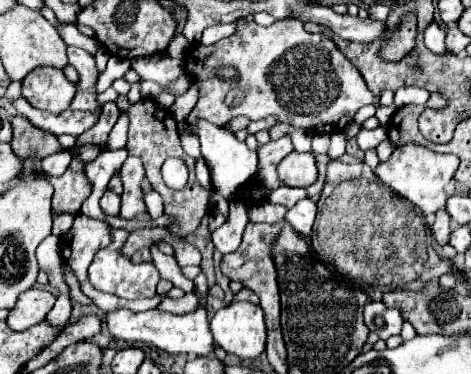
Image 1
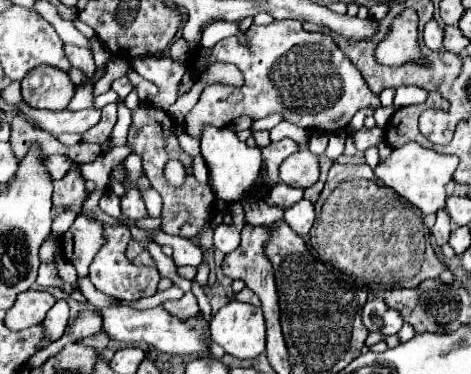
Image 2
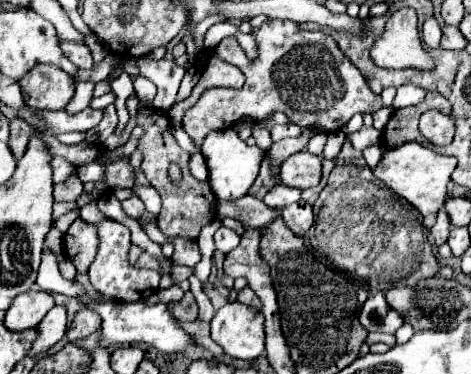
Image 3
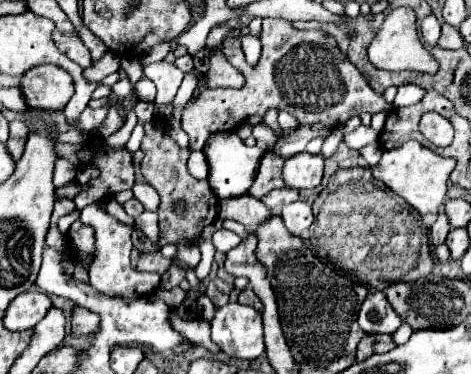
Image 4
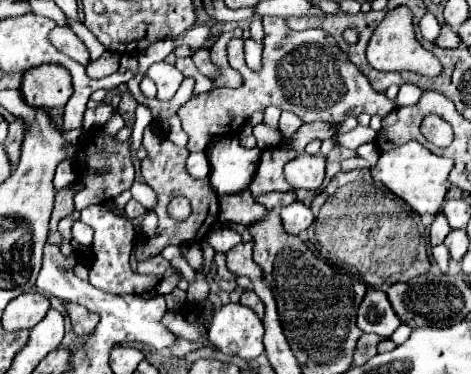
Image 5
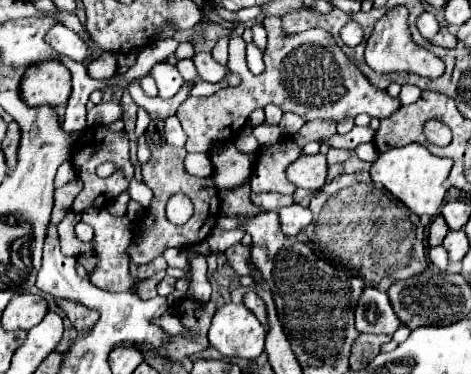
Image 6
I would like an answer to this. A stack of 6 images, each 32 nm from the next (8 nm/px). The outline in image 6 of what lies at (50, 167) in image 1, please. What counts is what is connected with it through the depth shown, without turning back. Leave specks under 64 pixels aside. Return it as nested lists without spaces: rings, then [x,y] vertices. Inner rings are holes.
[[[66,160],[66,162],[64,162],[64,164],[58,168],[58,172],[56,172],[54,186],[56,186],[56,188],[60,188],[60,186],[68,184],[70,180],[74,180],[74,176],[76,176],[76,170],[74,170],[72,162],[70,162],[70,160]]]

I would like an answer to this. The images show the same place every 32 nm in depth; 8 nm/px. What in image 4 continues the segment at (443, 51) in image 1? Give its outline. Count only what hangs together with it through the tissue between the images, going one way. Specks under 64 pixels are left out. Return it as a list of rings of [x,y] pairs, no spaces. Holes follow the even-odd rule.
[[[430,14],[430,16],[426,16],[426,18],[422,20],[422,38],[424,38],[424,42],[430,44],[430,46],[438,46],[440,24],[438,24],[438,20],[436,20],[434,14]]]

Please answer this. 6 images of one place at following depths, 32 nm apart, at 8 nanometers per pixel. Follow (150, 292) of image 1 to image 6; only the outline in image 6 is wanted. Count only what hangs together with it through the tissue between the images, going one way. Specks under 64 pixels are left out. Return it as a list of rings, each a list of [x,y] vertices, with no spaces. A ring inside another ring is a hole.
[[[88,208],[88,212],[82,212],[82,222],[94,228],[94,252],[98,256],[98,264],[90,274],[90,282],[94,286],[104,288],[108,292],[130,292],[130,290],[136,290],[140,282],[146,282],[146,280],[134,278],[128,268],[128,262],[130,262],[128,244],[132,242],[134,226],[126,216],[112,216],[106,208]]]

